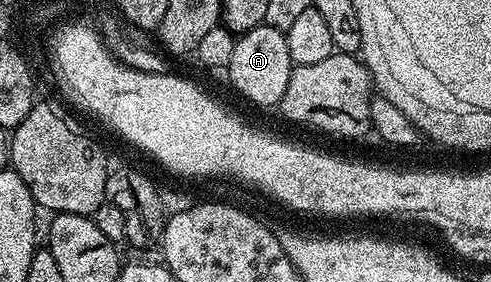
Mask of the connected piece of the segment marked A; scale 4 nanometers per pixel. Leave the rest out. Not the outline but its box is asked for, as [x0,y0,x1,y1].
[226,24,293,106]

